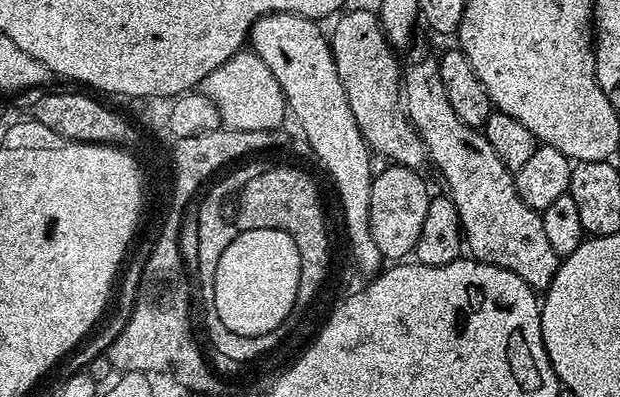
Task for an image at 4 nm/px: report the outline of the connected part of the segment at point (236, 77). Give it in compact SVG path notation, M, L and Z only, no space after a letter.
M239 52L206 77L204 93L216 104L222 126L232 130L276 130L288 114L286 97L276 76L253 52Z

